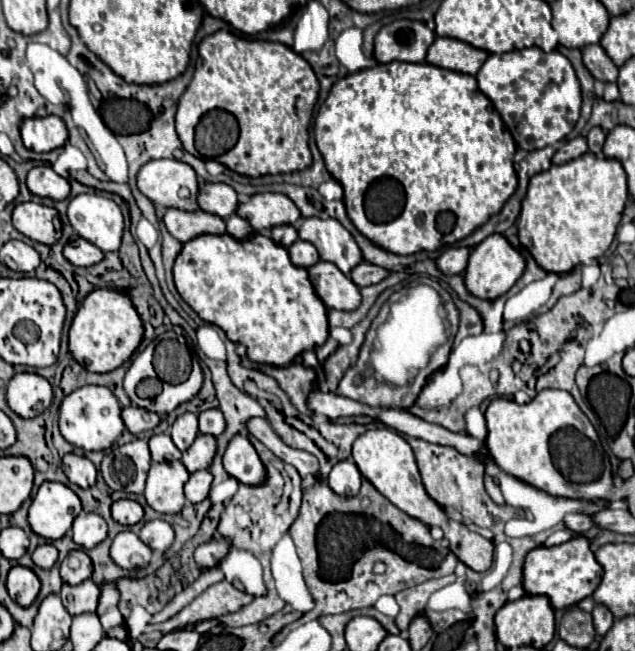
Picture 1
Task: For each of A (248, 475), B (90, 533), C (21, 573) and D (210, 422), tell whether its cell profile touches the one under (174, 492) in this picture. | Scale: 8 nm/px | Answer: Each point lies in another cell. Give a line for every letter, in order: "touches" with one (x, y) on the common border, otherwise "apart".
A: apart
B: apart
C: apart
D: apart

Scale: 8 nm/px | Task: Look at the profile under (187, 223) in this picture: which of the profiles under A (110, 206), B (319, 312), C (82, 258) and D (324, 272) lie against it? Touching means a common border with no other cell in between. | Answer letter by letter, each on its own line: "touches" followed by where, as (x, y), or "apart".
A: apart
B: touches (206, 234)
C: apart
D: apart

